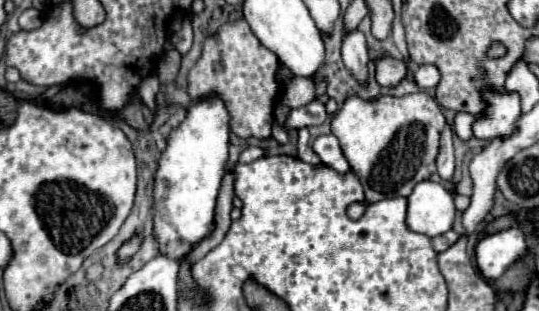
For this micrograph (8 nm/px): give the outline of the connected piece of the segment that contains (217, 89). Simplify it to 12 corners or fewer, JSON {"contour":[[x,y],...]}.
{"contour":[[244,18],[204,38],[192,102],[216,94],[240,138],[270,138],[278,56]]}

